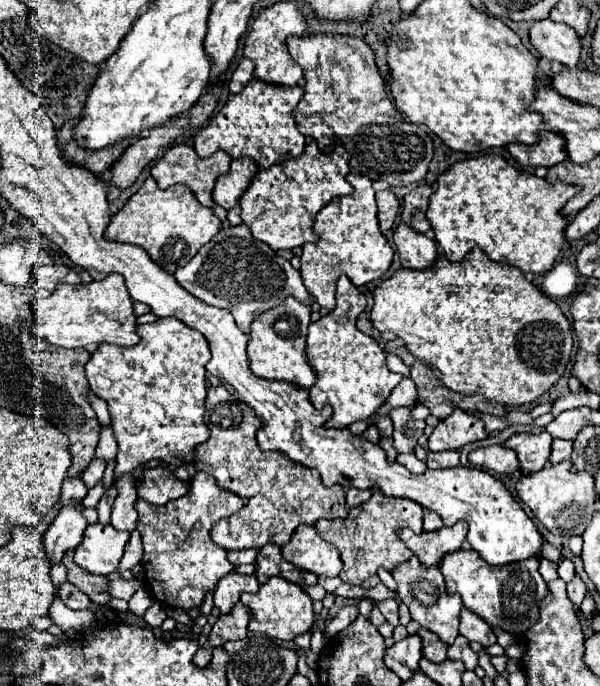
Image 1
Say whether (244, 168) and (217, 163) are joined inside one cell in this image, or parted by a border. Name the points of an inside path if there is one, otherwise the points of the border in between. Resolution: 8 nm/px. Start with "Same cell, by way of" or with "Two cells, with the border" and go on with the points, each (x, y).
Two cells, with the border (215, 203), (213, 199), (214, 186), (216, 185), (217, 179), (220, 176), (223, 176), (224, 174), (227, 174), (230, 171), (232, 159)

